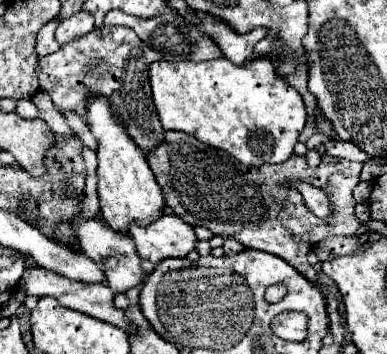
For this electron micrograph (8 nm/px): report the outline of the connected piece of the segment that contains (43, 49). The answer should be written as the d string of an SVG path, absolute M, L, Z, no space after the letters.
M53 19L49 23L45 23L41 27L41 31L37 33L37 55L39 57L45 57L49 53L54 53L61 47L57 41L55 41L55 29L57 29L57 21L59 19Z

